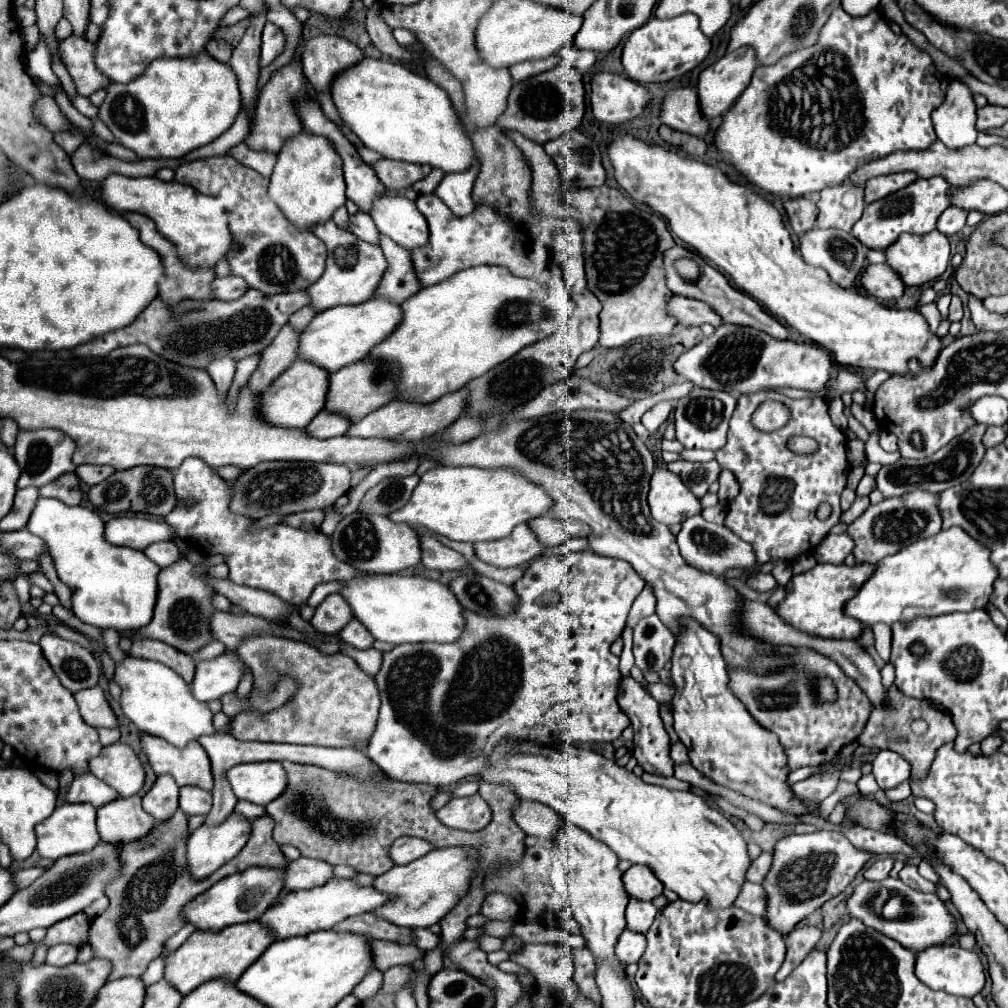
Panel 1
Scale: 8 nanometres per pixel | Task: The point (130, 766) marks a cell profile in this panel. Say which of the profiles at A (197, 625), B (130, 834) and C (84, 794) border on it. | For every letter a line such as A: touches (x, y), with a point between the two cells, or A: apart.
A: apart
B: touches (129, 796)
C: touches (104, 782)

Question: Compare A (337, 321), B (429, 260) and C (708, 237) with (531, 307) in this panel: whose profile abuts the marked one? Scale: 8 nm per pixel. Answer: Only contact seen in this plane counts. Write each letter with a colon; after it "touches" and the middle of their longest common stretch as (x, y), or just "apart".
A: touches (391, 333)
B: touches (450, 277)
C: apart

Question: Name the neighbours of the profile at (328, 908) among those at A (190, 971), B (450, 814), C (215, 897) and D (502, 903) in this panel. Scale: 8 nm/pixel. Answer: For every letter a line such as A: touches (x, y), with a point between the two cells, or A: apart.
A: touches (266, 929)
B: apart
C: touches (267, 909)
D: apart

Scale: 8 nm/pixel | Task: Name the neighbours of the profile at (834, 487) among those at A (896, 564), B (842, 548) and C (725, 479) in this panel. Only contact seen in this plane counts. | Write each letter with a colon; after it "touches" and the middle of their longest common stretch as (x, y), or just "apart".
A: apart
B: touches (820, 542)
C: touches (736, 481)

